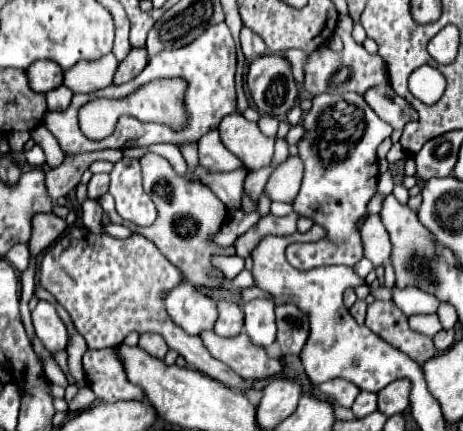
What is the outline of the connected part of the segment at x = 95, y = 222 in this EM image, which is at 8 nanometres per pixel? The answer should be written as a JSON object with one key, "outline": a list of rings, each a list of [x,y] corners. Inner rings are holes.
{"outline":[[[87,199],[83,203],[83,225],[87,229],[91,229],[93,233],[105,233],[103,231],[103,227],[105,227],[105,223],[103,223],[103,209],[97,205],[97,201]]]}

